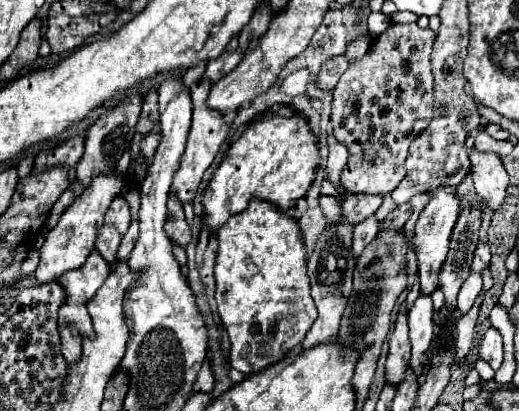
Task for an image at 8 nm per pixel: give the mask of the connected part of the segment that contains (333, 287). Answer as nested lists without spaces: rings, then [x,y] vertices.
[[[339,222],[339,224],[327,224],[325,232],[317,236],[315,250],[311,258],[307,260],[307,276],[311,280],[311,298],[317,304],[319,318],[307,332],[303,340],[303,348],[313,348],[321,342],[331,342],[337,338],[339,332],[339,322],[347,304],[347,298],[351,294],[351,280],[353,280],[353,268],[355,268],[355,256],[351,250],[351,240],[353,240],[353,226],[349,222]]]

